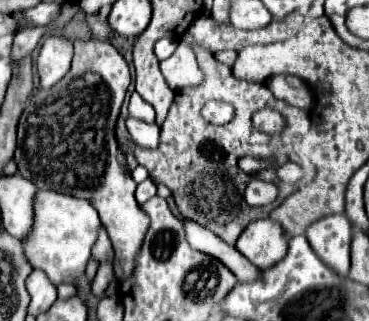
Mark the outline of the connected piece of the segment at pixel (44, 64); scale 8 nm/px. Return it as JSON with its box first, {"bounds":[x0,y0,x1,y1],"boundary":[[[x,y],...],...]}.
{"bounds":[36,36,72,90],"boundary":[[[46,36],[40,54],[36,58],[40,88],[48,90],[54,84],[58,84],[70,72],[70,62],[72,62],[72,42],[58,36]]]}

